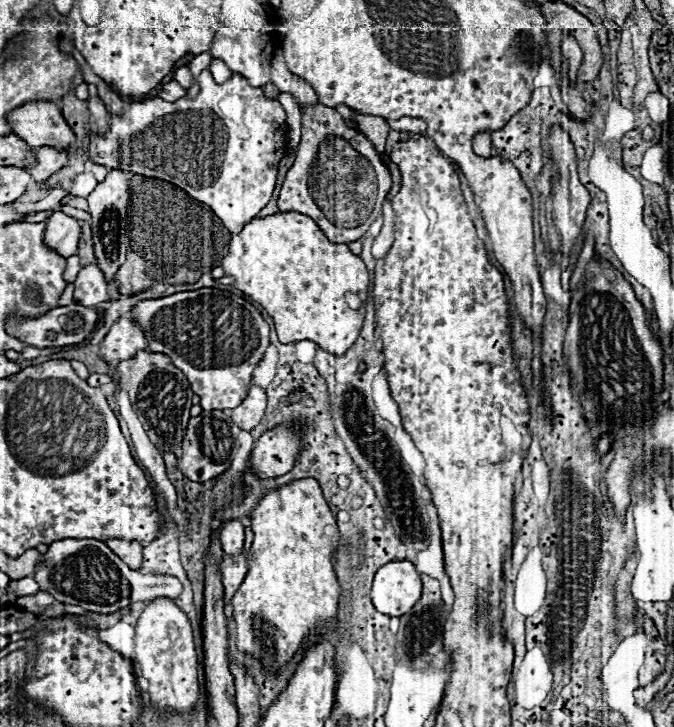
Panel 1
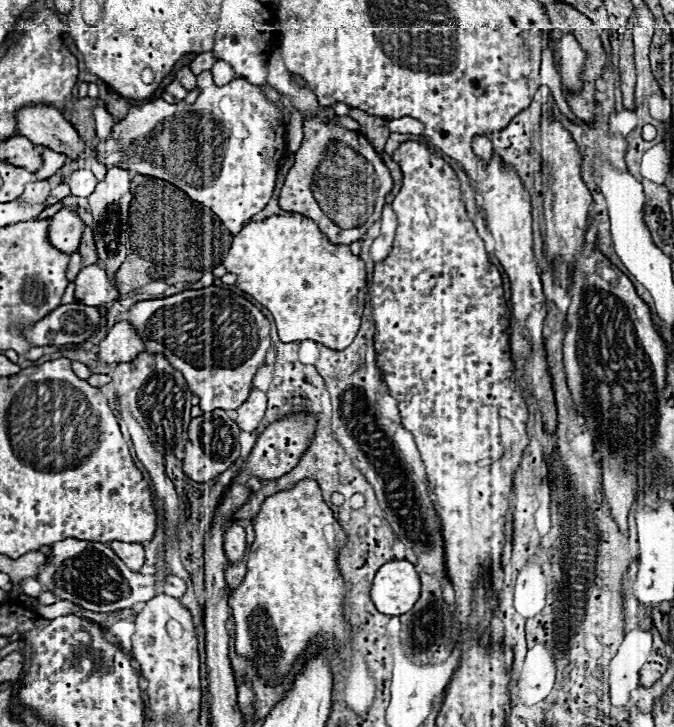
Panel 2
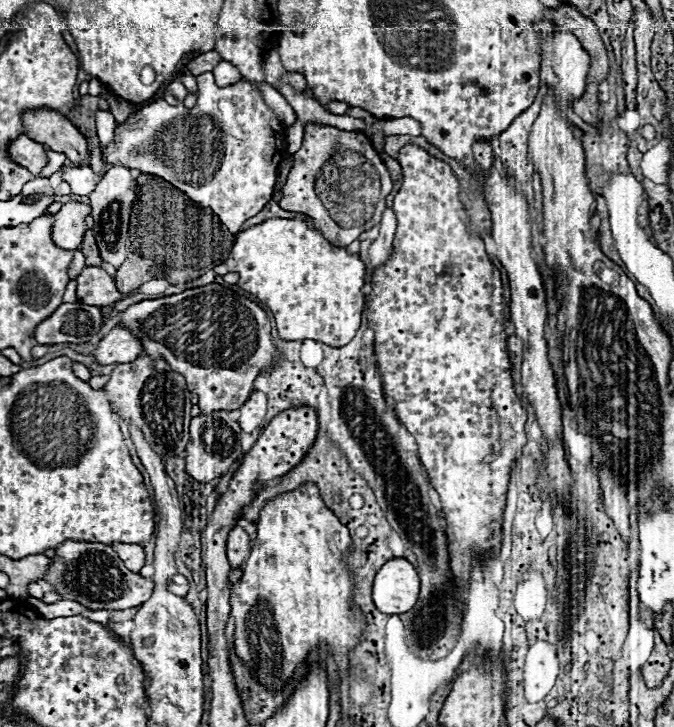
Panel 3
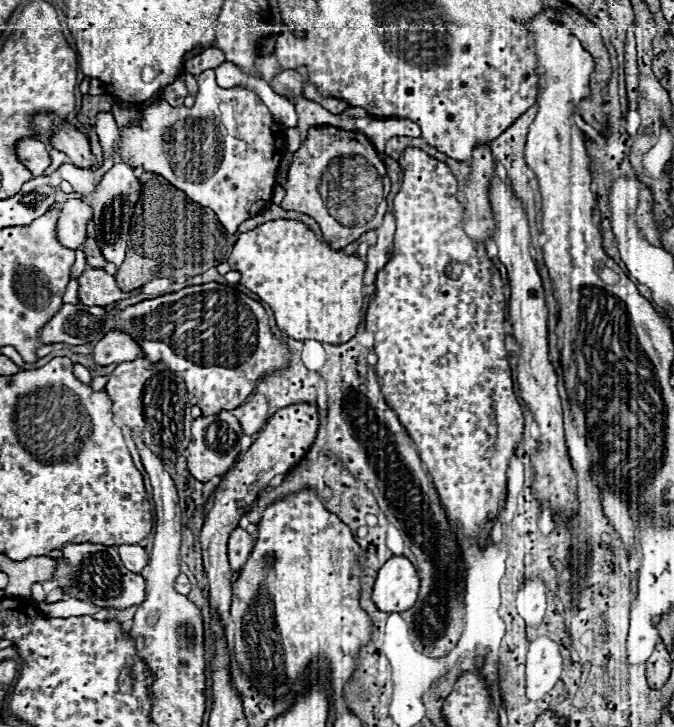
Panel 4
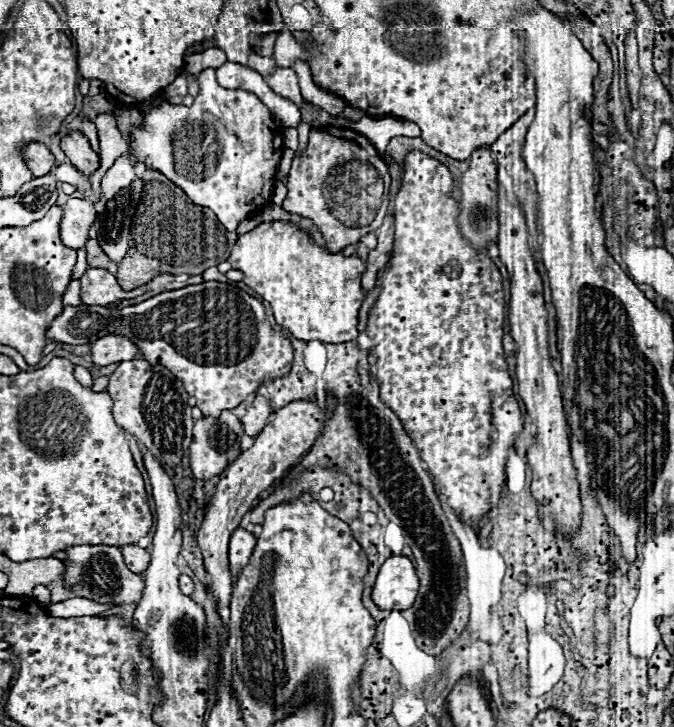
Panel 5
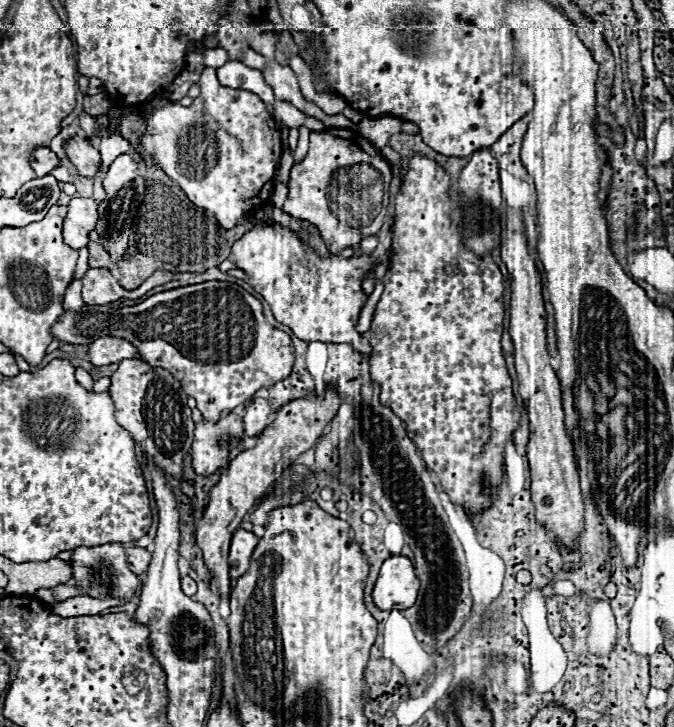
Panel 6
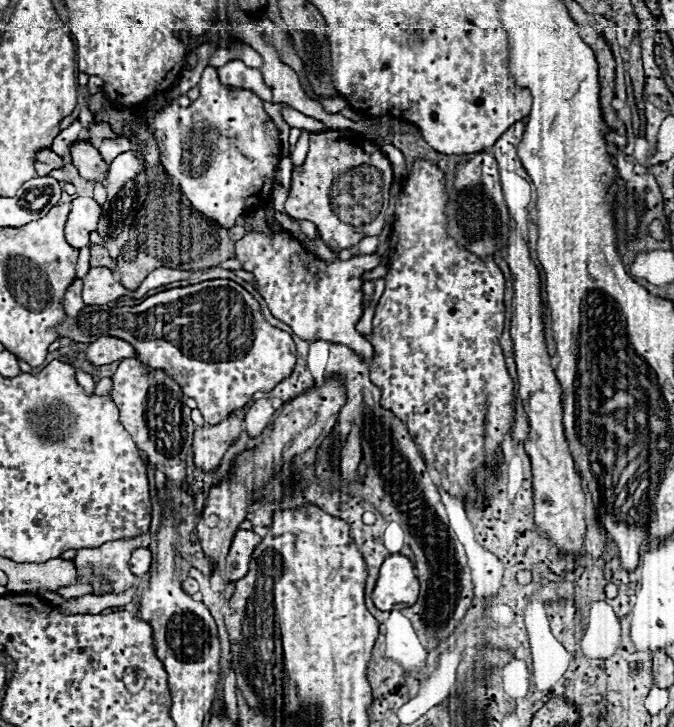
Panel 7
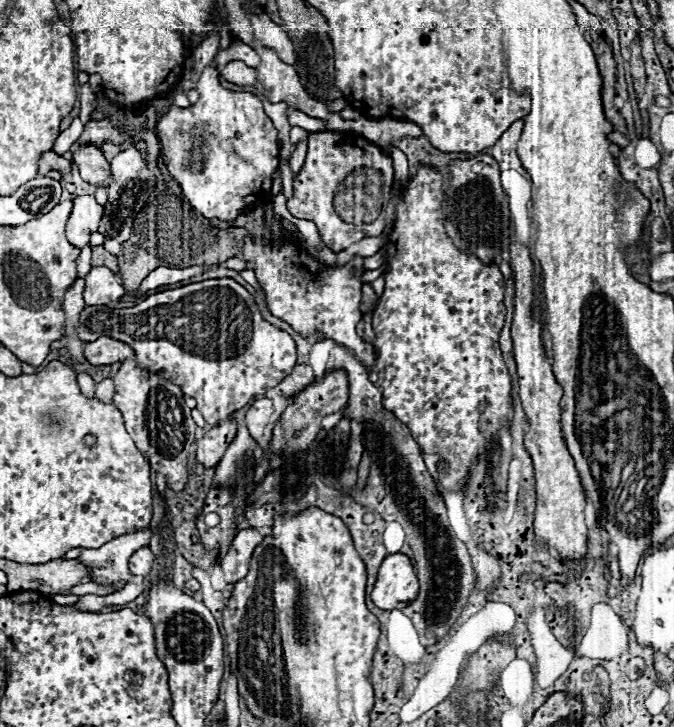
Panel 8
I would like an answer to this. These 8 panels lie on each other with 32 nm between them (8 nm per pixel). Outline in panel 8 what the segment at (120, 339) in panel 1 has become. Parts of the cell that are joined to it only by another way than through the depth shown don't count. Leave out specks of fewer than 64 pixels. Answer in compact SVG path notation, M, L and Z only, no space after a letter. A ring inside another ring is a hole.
M100 336L96 342L86 344L84 356L92 366L104 366L104 364L114 364L132 358L134 350L126 342L114 340L110 336Z

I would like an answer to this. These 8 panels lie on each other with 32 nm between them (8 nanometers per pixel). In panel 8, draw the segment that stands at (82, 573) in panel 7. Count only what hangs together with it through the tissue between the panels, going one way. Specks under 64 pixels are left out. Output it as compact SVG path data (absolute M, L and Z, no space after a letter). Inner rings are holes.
M142 530L136 534L126 534L100 548L84 548L76 558L88 568L90 582L108 584L116 590L122 590L128 582L134 582L134 576L128 570L128 560L132 552L146 546L152 538L152 530Z

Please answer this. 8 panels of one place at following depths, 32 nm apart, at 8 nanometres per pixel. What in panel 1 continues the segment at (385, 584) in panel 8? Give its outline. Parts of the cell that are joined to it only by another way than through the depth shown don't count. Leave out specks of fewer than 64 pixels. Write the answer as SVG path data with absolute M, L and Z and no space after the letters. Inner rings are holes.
M408 560L388 562L376 572L372 602L386 616L404 616L420 600L422 580L416 566Z

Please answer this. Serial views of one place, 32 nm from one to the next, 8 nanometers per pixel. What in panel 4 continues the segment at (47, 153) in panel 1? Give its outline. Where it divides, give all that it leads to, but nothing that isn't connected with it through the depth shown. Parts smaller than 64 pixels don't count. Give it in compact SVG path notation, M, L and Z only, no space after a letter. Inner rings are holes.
M50 148L48 152L50 152L50 158L52 158L52 166L48 170L44 170L44 176L50 176L52 172L56 172L56 168L60 168L66 162L66 156L62 152L58 152L54 148Z

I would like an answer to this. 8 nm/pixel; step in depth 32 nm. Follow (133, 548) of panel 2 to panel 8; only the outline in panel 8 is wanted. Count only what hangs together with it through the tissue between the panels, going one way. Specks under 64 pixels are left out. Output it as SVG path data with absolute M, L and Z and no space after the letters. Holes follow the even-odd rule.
M140 548L130 558L130 572L134 576L140 576L142 578L142 576L150 574L152 564L154 564L154 554L150 552L150 548Z

